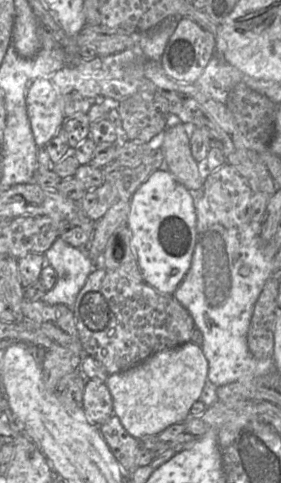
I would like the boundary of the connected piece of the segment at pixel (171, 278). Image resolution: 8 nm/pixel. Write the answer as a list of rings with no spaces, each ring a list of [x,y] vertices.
[[[166,168],[154,171],[136,190],[130,200],[127,227],[131,234],[138,266],[143,281],[162,294],[173,295],[190,269],[196,245],[197,212],[195,198]]]

